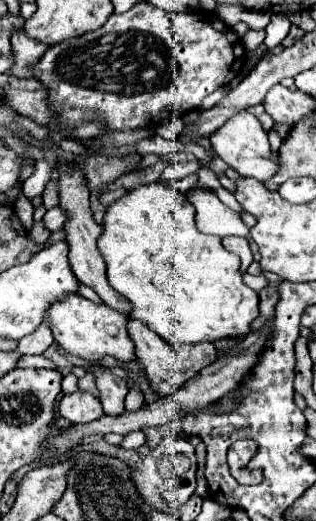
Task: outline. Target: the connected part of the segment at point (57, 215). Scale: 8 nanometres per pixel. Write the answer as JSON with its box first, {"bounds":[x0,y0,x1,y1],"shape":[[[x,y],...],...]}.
{"bounds":[43,205,67,231],"shape":[[[55,205],[55,207],[51,207],[51,209],[45,213],[43,221],[45,221],[45,227],[47,227],[49,231],[61,231],[63,225],[67,223],[67,215],[65,215],[63,207],[57,207],[57,205]]]}

